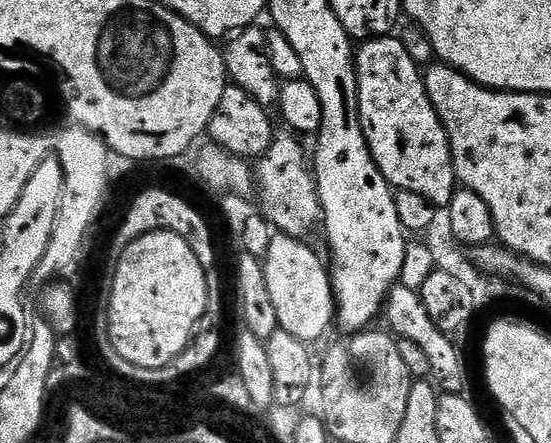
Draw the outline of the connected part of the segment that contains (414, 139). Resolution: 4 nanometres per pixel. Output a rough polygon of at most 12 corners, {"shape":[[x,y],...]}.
{"shape":[[401,39],[357,49],[360,122],[397,191],[449,205],[454,163]]}

